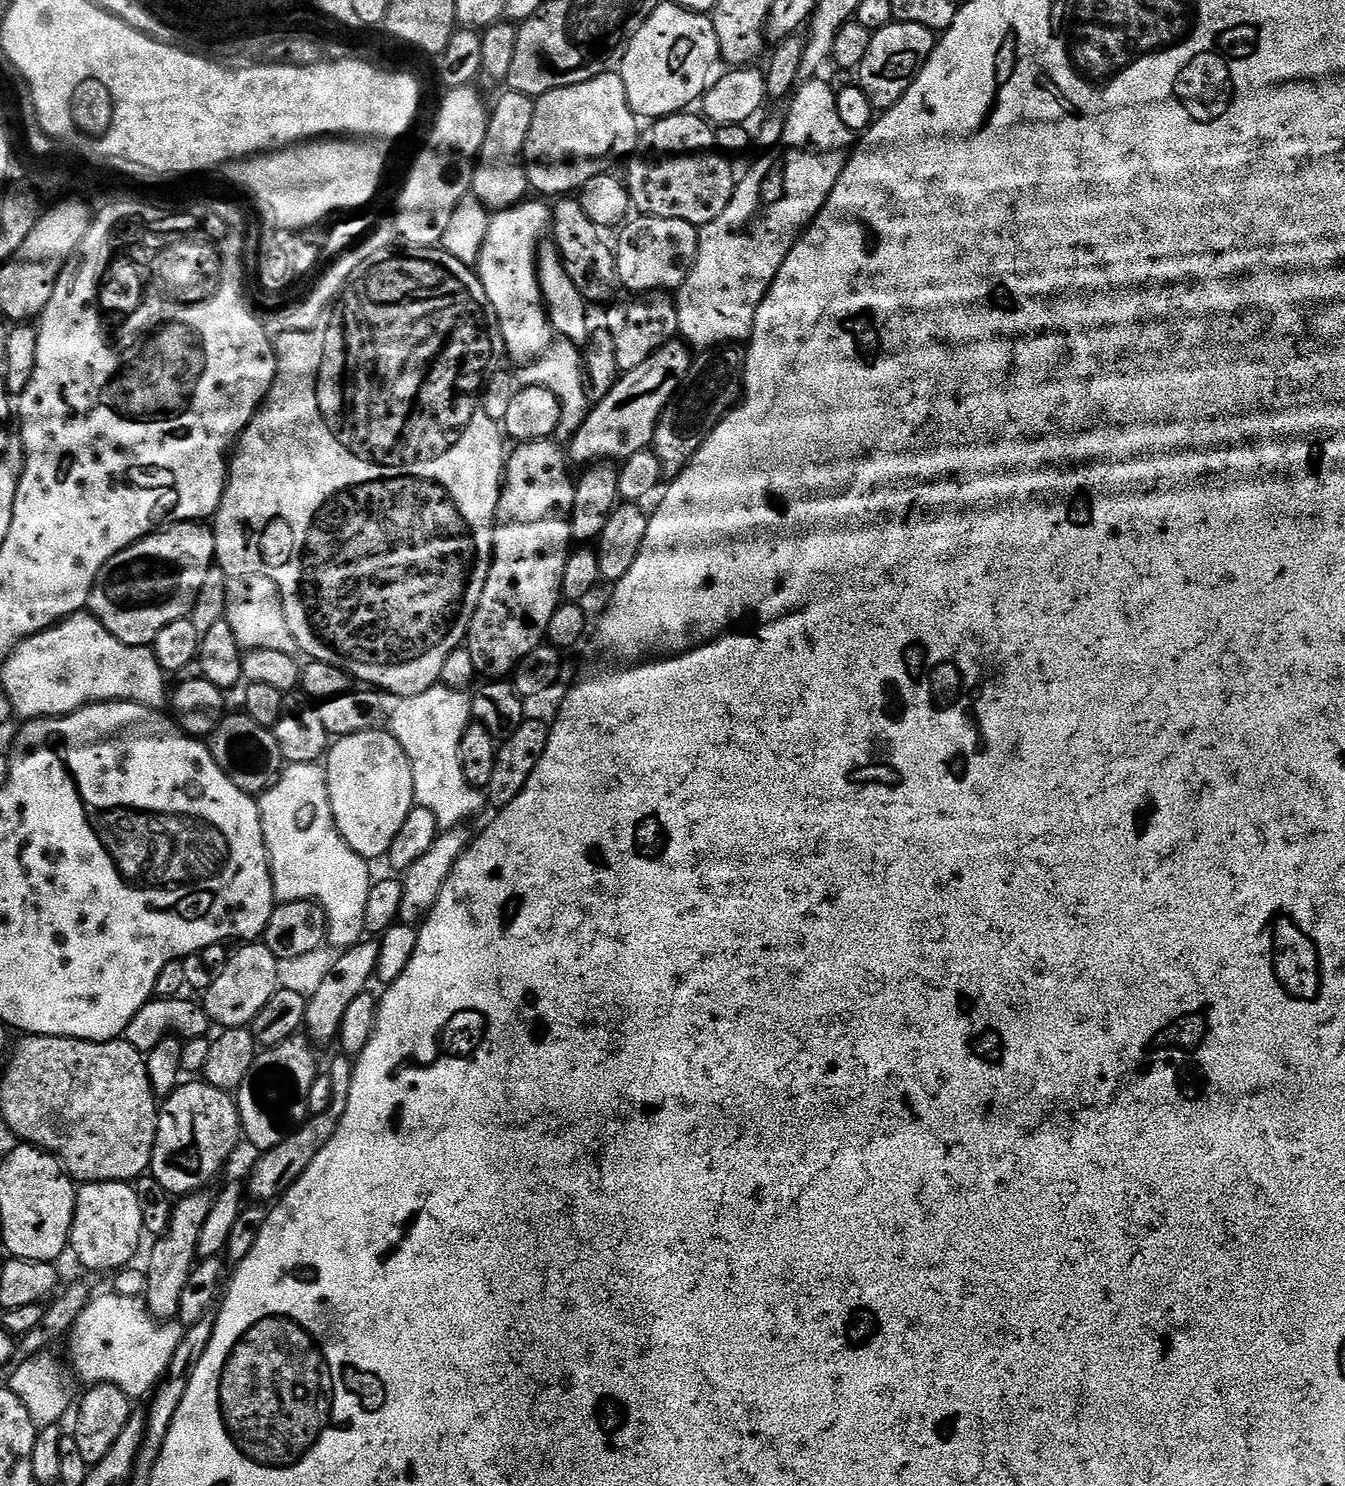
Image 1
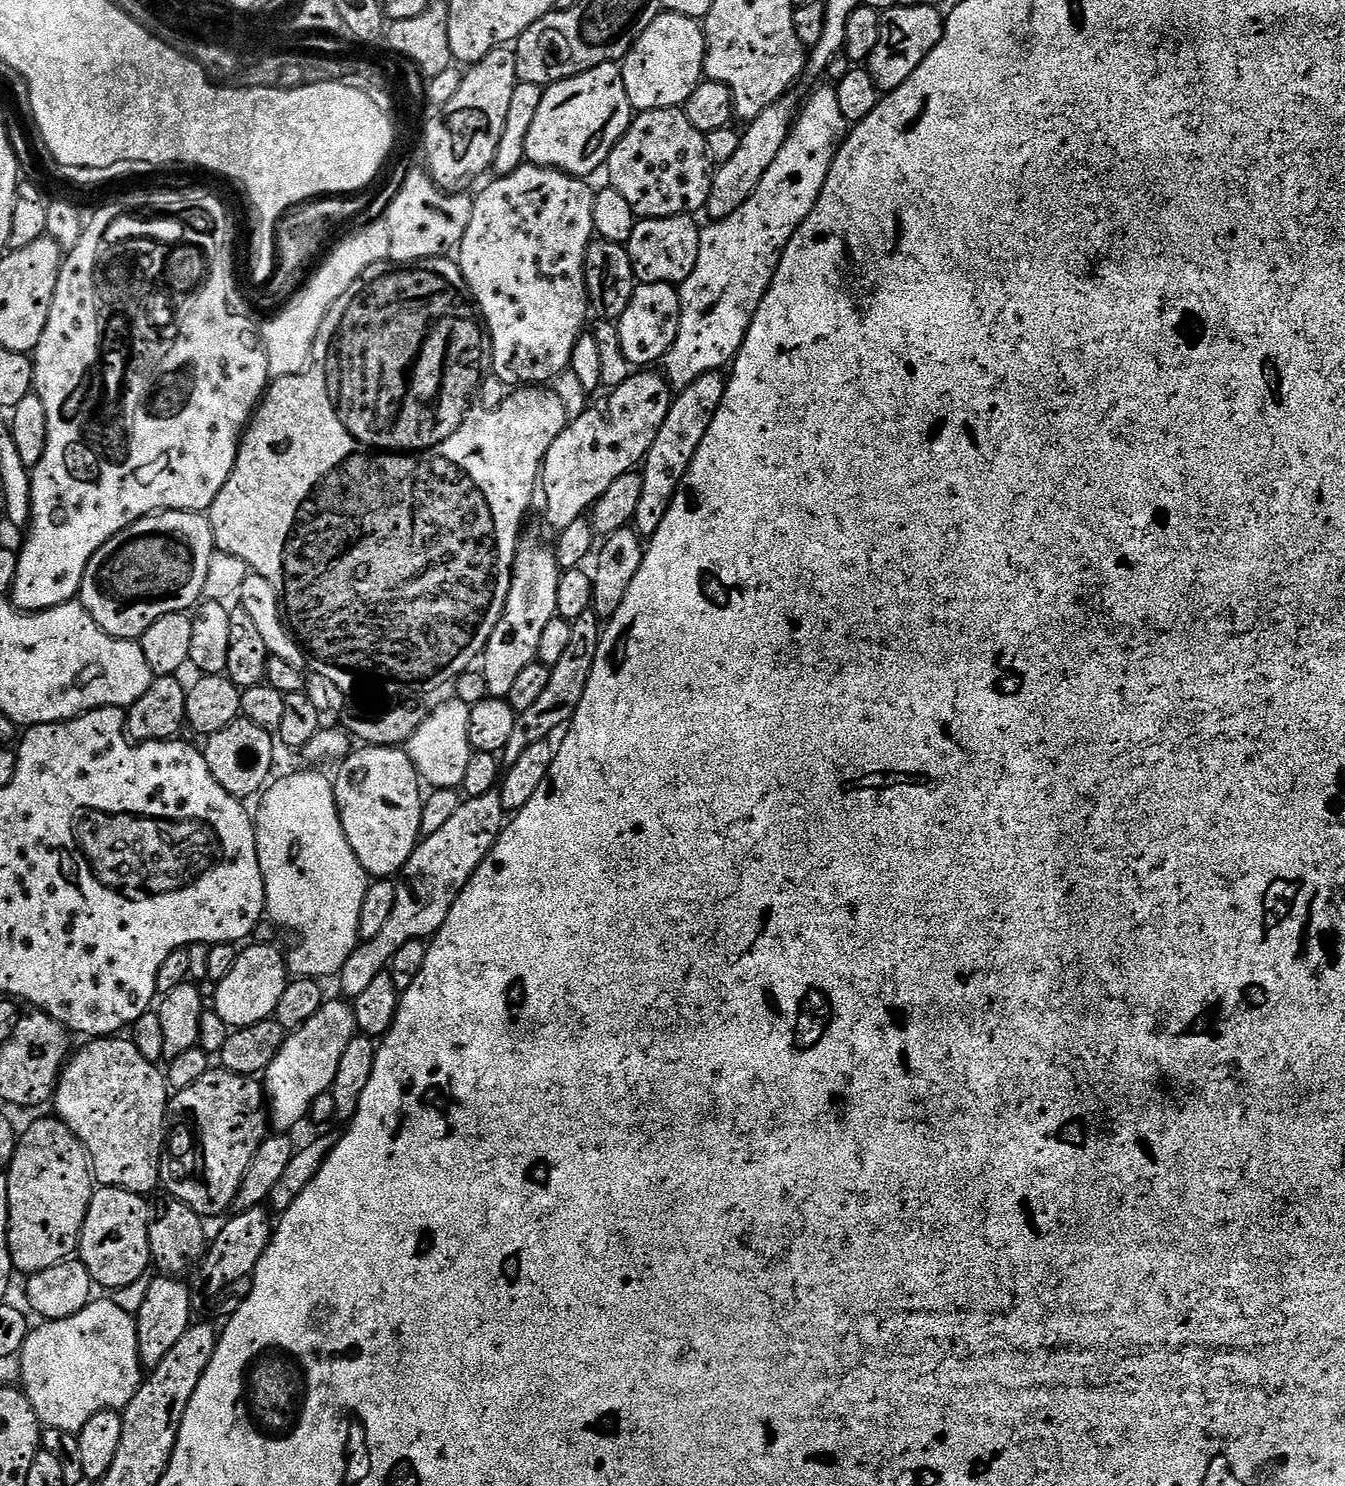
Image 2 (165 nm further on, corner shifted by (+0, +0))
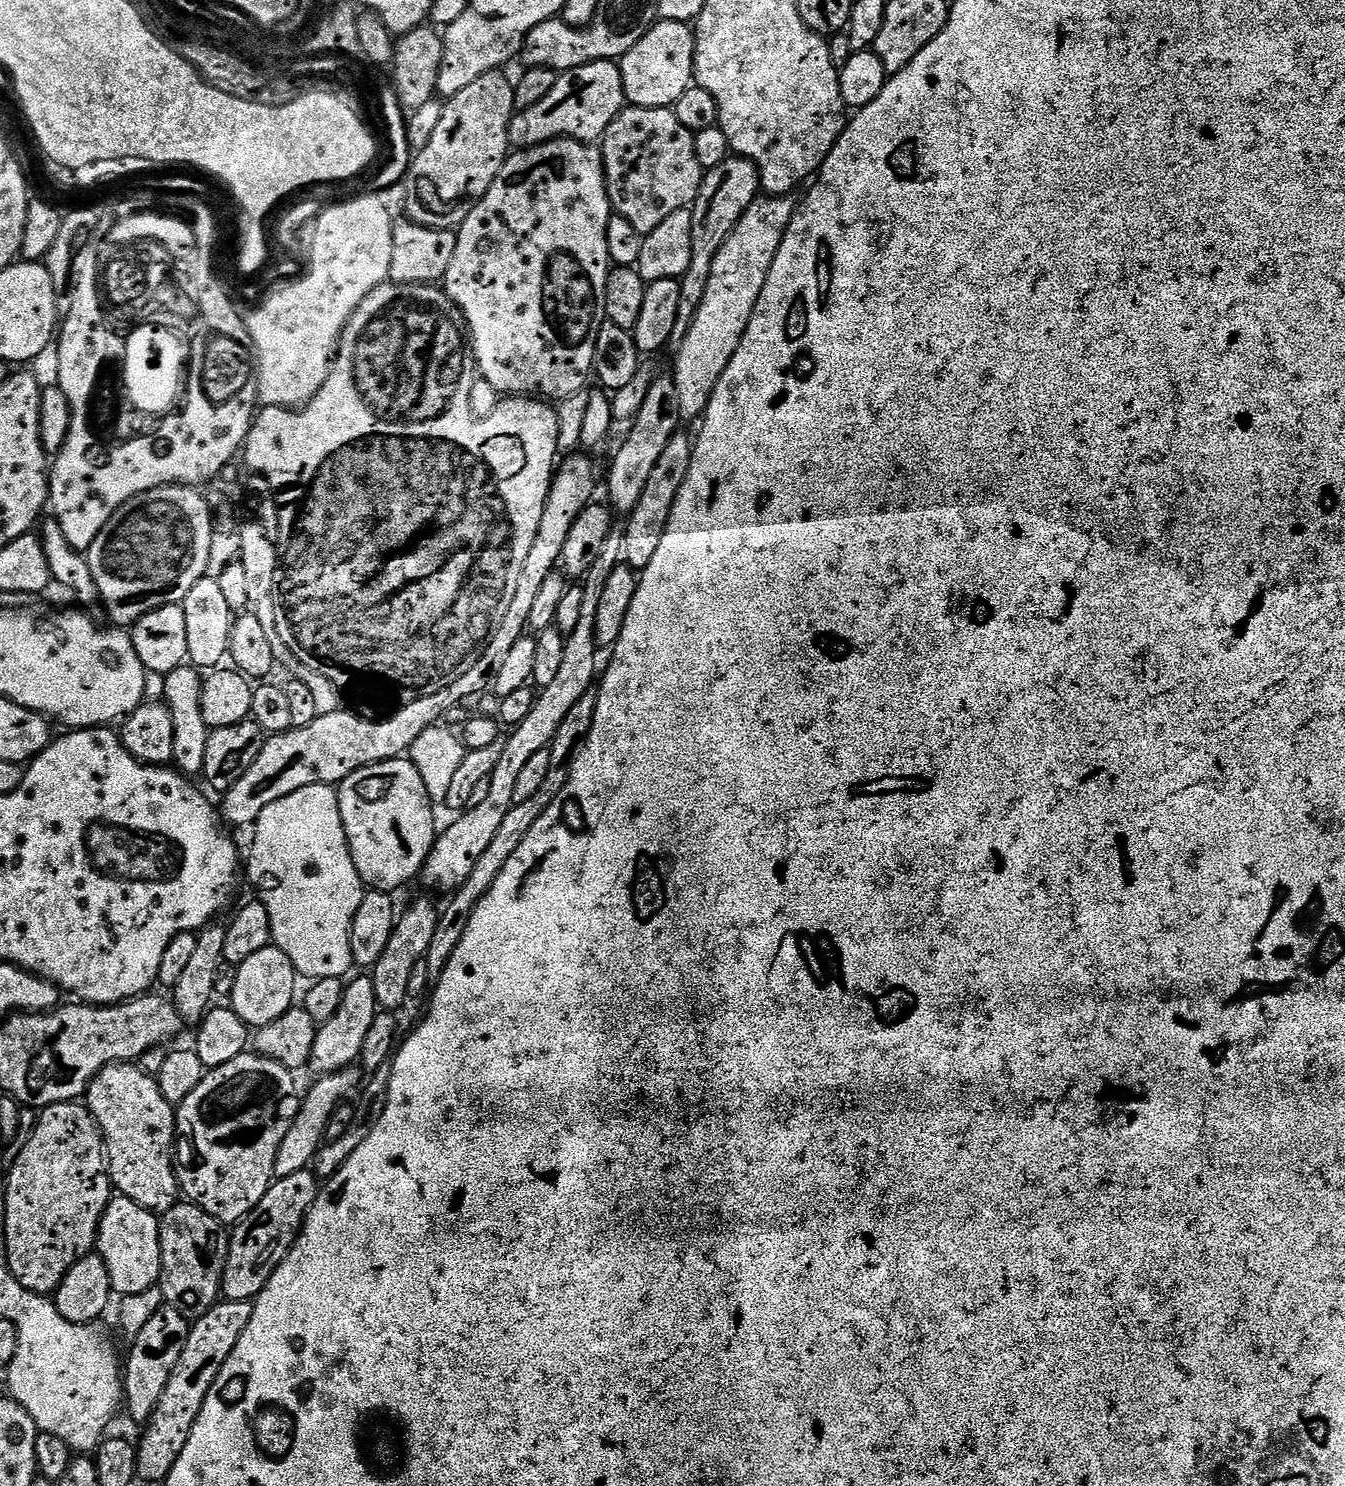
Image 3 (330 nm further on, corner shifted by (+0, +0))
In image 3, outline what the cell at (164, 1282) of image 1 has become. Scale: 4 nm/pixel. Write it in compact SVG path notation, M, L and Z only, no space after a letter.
M161 1306L146 1322L146 1326L135 1329L132 1349L126 1352L126 1363L122 1368L124 1378L123 1403L126 1412L137 1420L140 1426L148 1423L154 1406L158 1406L158 1398L162 1398L162 1390L166 1390L166 1382L170 1382L170 1374L174 1374L174 1366L178 1366L178 1358L182 1358L182 1346L186 1346L186 1338L190 1321L178 1310Z

